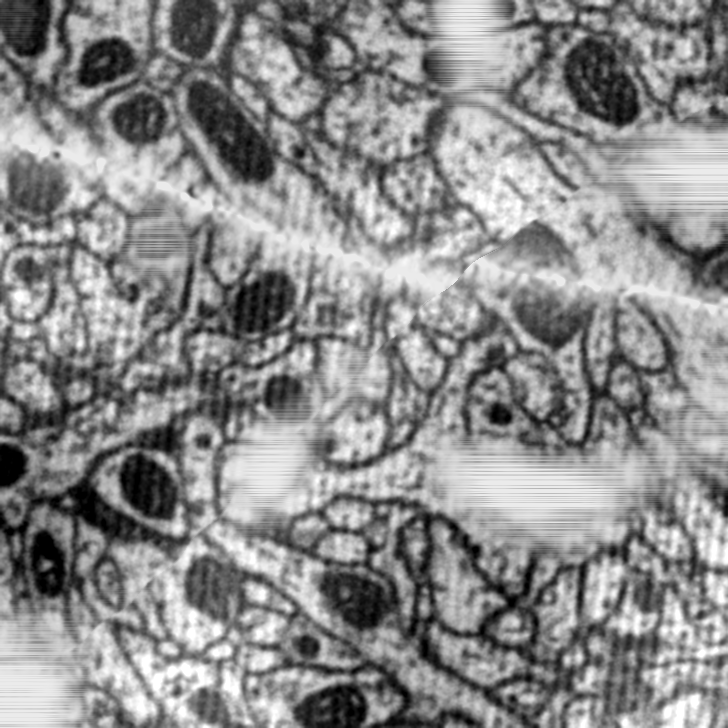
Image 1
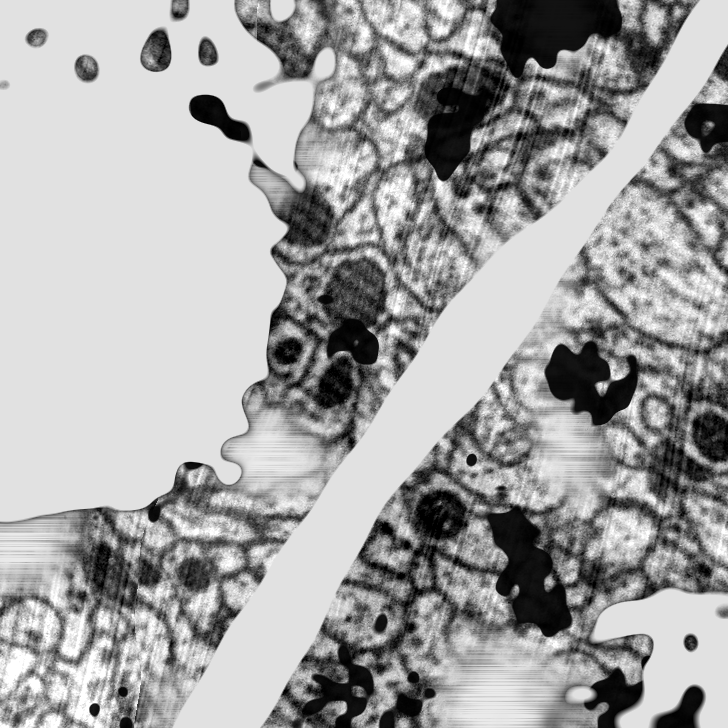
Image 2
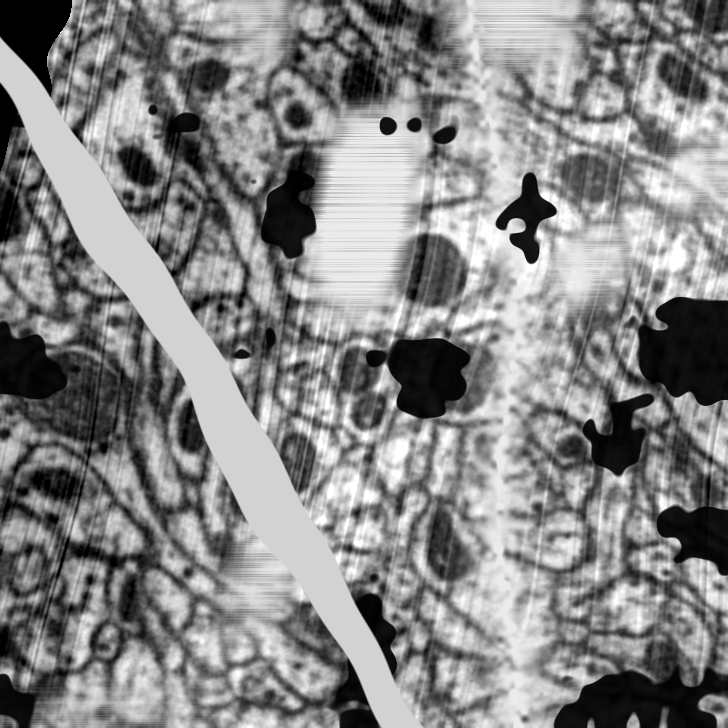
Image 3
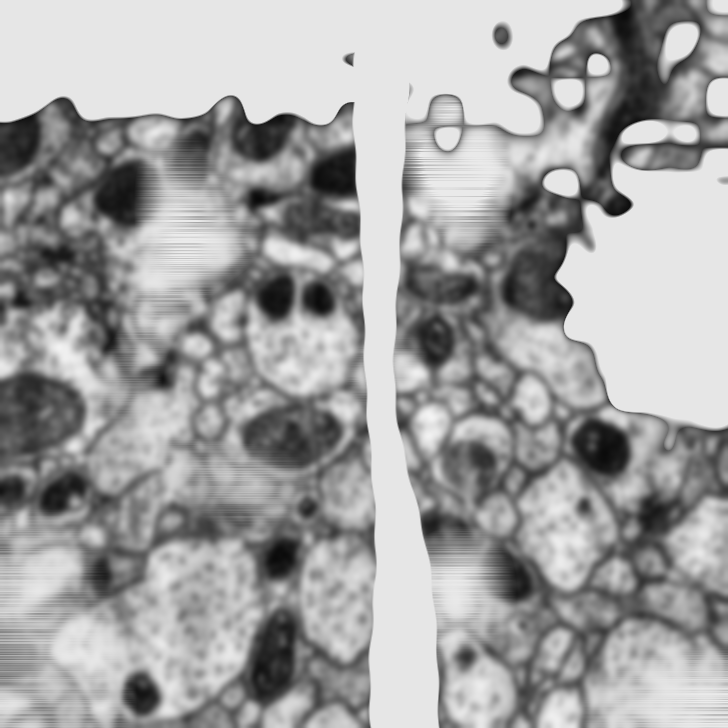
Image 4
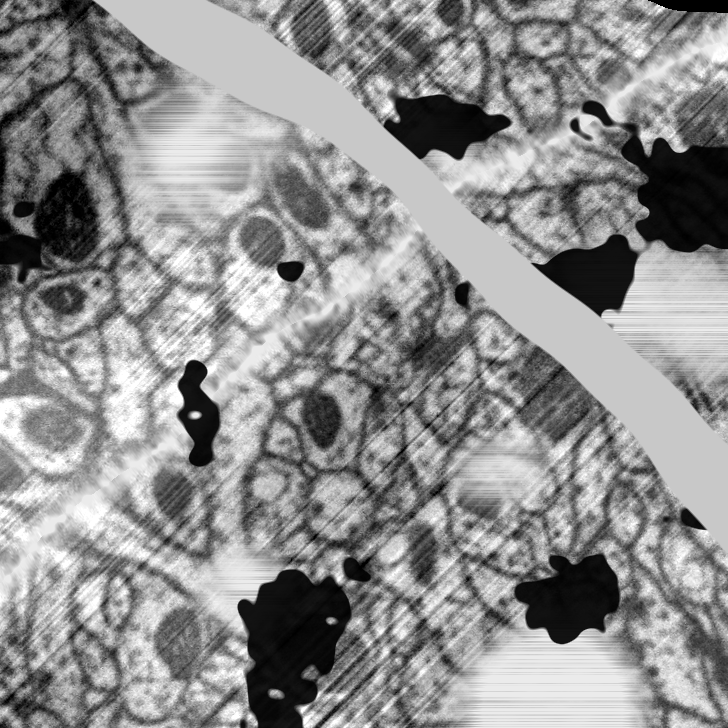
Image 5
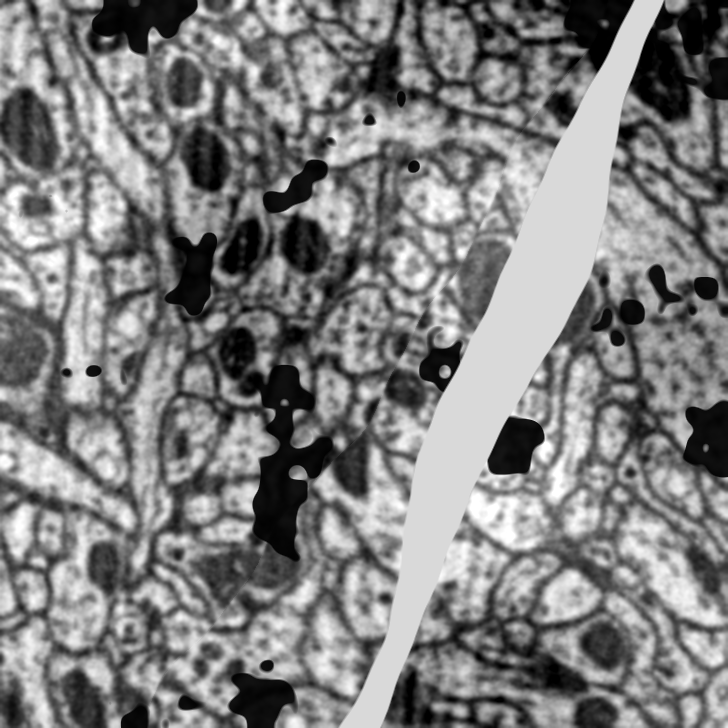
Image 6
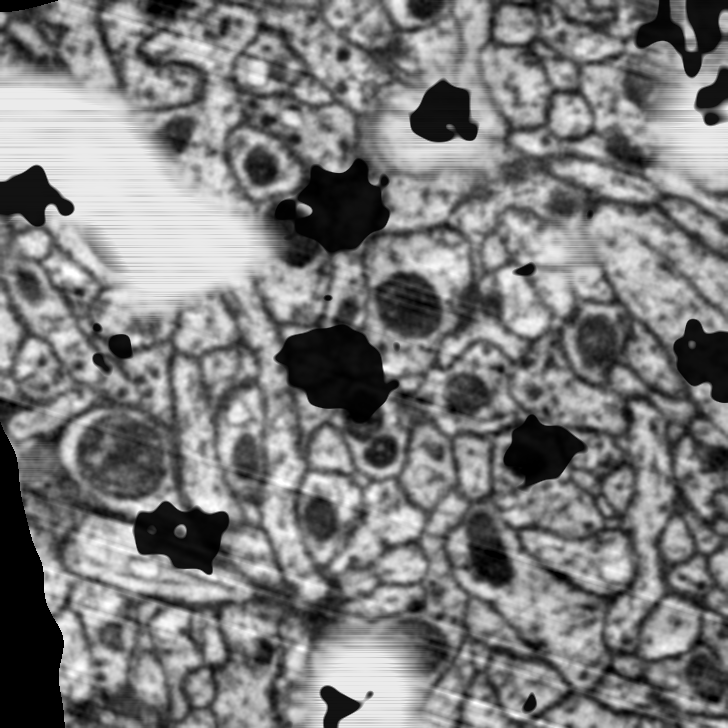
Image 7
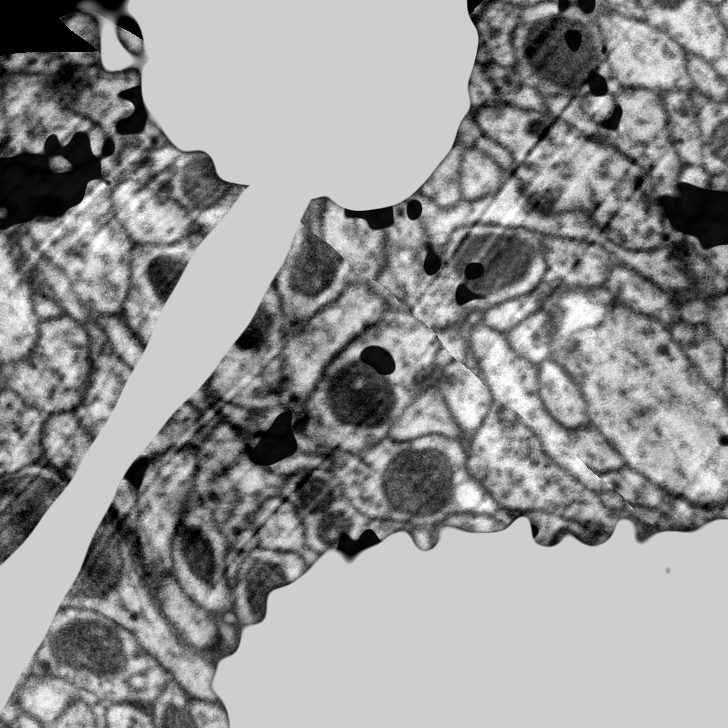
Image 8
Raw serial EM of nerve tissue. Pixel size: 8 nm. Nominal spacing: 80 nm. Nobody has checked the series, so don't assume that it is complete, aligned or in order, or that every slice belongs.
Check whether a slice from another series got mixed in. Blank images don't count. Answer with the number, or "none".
4

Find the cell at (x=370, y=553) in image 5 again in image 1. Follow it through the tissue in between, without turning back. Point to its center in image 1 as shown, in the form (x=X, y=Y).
(x=437, y=470)

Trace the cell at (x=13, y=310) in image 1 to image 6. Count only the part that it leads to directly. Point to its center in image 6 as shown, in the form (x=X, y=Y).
(x=33, y=215)

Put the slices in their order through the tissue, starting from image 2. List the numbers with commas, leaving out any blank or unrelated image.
2, 8, 3, 7, 6, 5, 1

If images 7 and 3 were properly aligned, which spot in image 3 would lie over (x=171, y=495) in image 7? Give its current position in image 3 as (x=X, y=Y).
(x=117, y=441)

